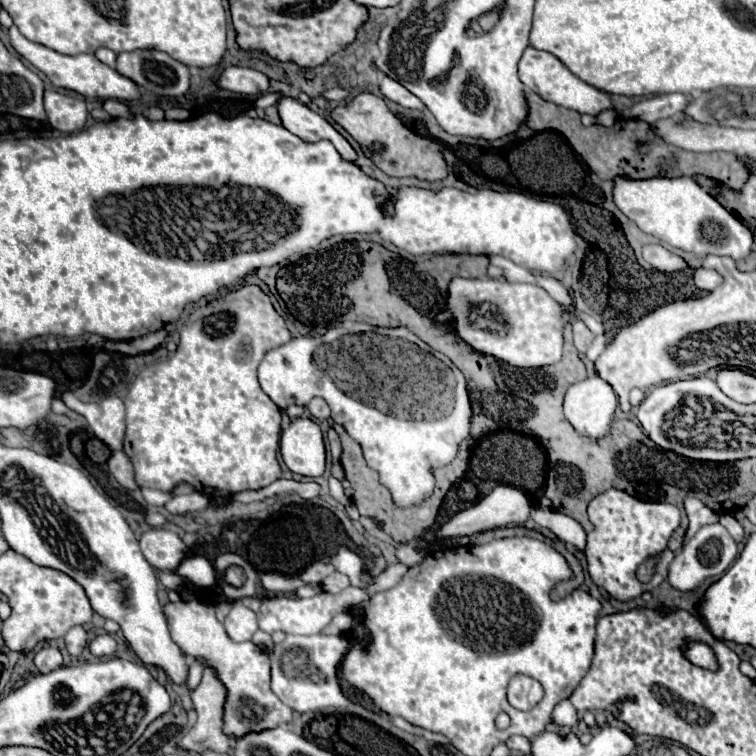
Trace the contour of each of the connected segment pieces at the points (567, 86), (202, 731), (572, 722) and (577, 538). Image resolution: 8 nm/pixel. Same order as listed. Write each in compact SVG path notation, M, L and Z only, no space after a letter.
M532 46L526 48L520 64L518 64L518 74L520 74L520 80L524 82L524 86L536 94L540 94L544 100L548 102L554 102L558 106L564 106L564 108L570 108L570 110L576 110L580 114L590 114L590 116L596 116L600 114L602 110L608 110L612 108L612 100L606 92L582 82L578 76L574 76L556 56L548 54L548 52L540 52L540 50L534 50Z
M204 666L202 680L198 688L192 690L192 702L198 712L198 722L184 738L178 742L180 750L202 752L206 748L214 752L228 752L230 738L224 736L224 700L228 690L220 684L216 668Z
M568 700L556 704L554 708L554 714L552 714L552 720L558 724L558 726L576 726L578 724L578 714L576 710L572 708L572 704Z
M536 506L532 510L532 520L538 522L542 528L550 530L552 534L556 534L560 540L574 544L578 550L582 550L586 544L586 532L580 526L580 522L576 522L574 518L570 518L562 512L556 512L556 510L550 510L544 506Z

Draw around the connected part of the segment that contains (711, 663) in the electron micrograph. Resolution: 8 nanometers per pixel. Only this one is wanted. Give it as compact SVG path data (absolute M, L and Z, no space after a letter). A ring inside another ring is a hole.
M688 640L688 644L684 644L684 658L708 670L716 670L720 666L716 660L716 654L712 652L712 646L708 646L702 640Z

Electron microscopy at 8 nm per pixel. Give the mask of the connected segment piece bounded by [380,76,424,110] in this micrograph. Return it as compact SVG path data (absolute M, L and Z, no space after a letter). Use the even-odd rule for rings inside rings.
M384 76L384 82L380 84L380 90L386 98L390 98L392 102L396 102L400 106L414 108L414 110L424 110L424 104L414 94L410 94L402 84L398 84L396 80L392 80L388 76Z

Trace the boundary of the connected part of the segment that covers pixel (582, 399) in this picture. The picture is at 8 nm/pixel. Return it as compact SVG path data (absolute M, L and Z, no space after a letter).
M590 376L568 388L564 414L570 424L584 436L600 438L610 430L618 406L618 396L600 376Z

